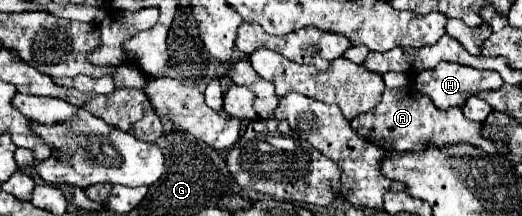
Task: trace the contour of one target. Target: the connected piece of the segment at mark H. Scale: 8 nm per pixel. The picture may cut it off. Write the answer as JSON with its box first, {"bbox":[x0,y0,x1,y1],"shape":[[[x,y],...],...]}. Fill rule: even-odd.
{"bbox":[415,63,503,111],"shape":[[[441,63],[433,69],[421,71],[415,77],[417,91],[427,95],[433,101],[433,105],[437,105],[437,109],[443,109],[443,111],[451,107],[463,107],[471,95],[479,95],[481,91],[497,91],[501,85],[503,81],[497,71],[477,71],[473,67],[465,67],[457,63]]]}

